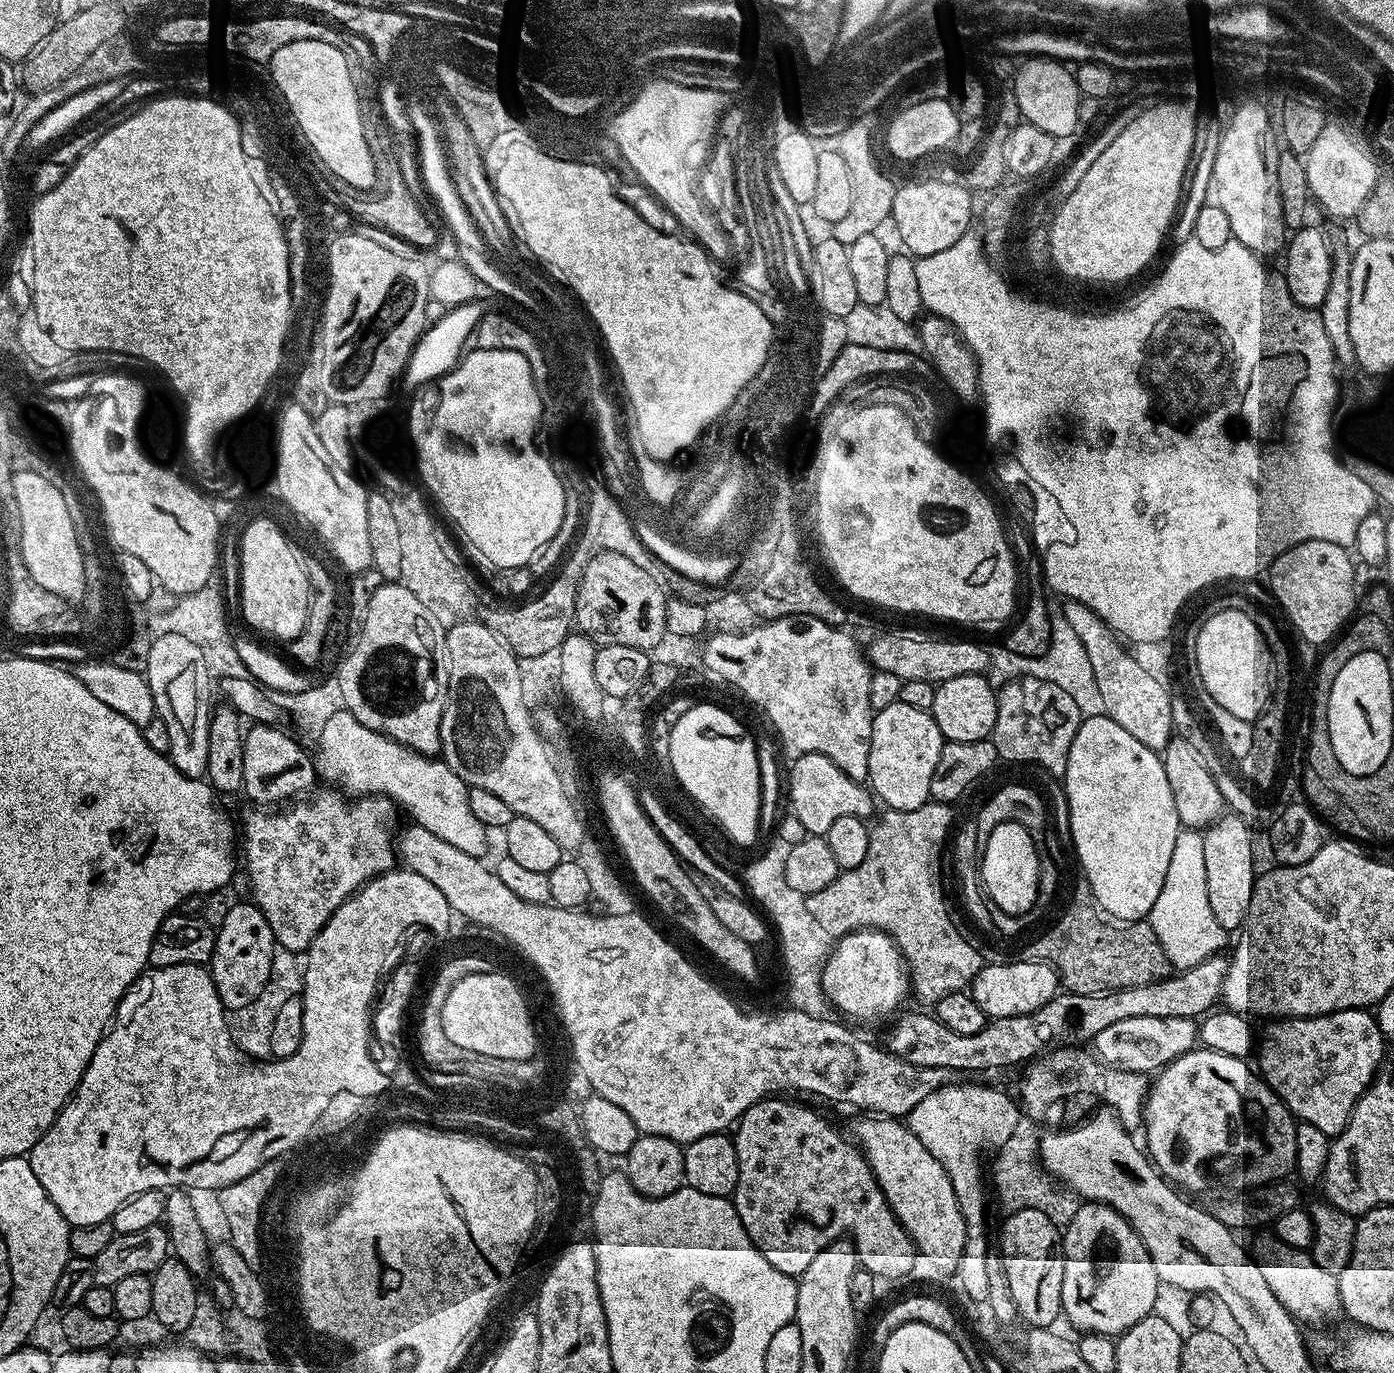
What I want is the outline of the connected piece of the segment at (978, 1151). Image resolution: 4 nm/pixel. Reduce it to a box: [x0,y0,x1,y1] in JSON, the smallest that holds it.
[906,1084,1022,1302]

